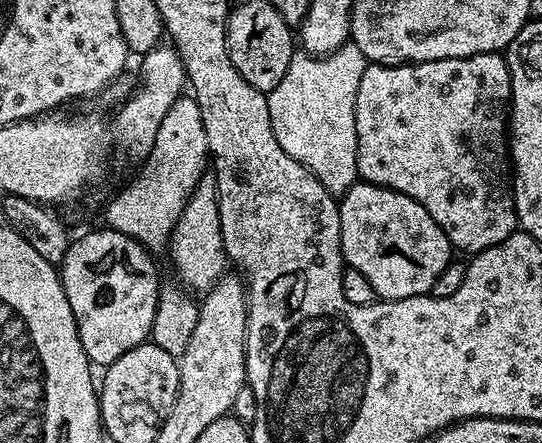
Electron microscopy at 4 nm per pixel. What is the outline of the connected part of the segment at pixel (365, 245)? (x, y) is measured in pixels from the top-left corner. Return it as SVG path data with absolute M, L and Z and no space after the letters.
M358 182L352 184L340 197L339 222L341 223L341 255L348 267L359 270L367 282L377 291L381 300L402 300L412 296L432 293L435 278L451 263L451 245L447 234L439 230L435 218L419 206L407 194L399 194L390 188L380 188L374 184Z

